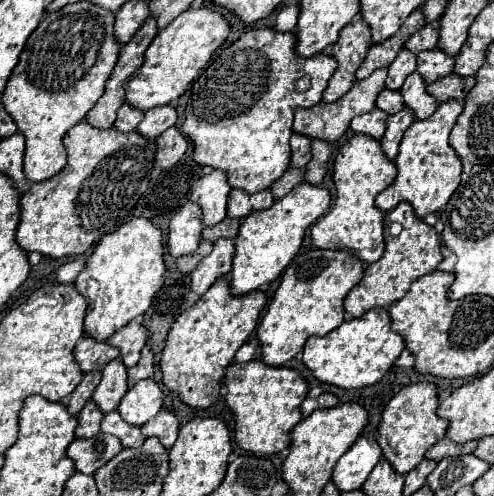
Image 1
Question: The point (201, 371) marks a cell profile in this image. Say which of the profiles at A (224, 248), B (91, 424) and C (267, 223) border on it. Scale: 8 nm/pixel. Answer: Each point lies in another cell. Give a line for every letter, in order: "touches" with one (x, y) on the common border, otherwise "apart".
A: touches (213, 283)
B: apart
C: touches (241, 294)

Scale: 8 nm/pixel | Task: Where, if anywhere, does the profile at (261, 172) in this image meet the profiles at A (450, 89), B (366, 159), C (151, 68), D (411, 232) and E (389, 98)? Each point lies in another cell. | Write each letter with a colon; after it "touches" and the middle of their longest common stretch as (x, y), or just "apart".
A: apart
B: apart
C: touches (198, 73)
D: apart
E: apart

